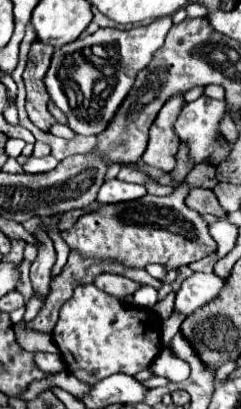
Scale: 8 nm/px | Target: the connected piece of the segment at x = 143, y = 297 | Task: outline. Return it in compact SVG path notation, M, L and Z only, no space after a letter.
M141 286L139 290L135 290L133 294L133 304L139 308L153 308L157 302L157 290L153 286Z

